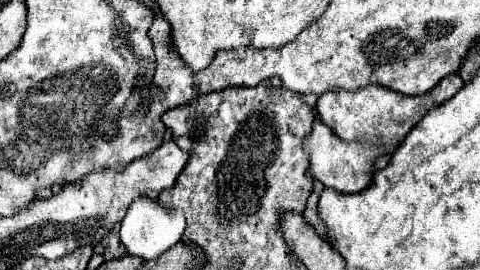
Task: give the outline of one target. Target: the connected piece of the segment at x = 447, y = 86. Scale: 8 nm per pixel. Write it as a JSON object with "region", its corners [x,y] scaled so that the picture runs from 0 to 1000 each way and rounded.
{"region":[[[935,274],[927,296],[919,296],[902,333],[877,356],[844,356],[831,341],[819,341],[810,326],[773,311],[765,326],[752,326],[744,341],[723,333],[698,333],[677,341],[665,356],[660,415],[665,437],[719,526],[798,526],[802,541],[831,541],[848,489],[902,400],[935,363],[944,363],[960,326],[965,296],[956,274]]]}

